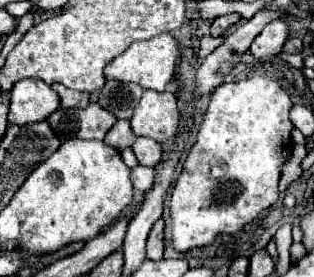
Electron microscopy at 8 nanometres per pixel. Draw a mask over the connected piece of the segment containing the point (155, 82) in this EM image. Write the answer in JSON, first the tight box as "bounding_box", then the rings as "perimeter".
{"bounding_box":[105,33,181,91],"perimeter":[[[169,33],[157,35],[153,39],[133,43],[125,53],[121,53],[117,59],[113,59],[105,67],[105,79],[125,81],[125,83],[137,83],[143,89],[165,91],[169,87],[169,83],[173,81],[173,75],[175,75],[179,59],[181,59],[181,51],[179,51],[179,45],[177,45],[175,37],[169,35]]]}

